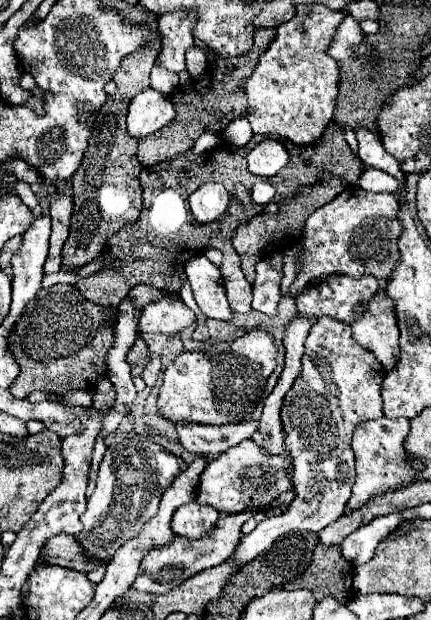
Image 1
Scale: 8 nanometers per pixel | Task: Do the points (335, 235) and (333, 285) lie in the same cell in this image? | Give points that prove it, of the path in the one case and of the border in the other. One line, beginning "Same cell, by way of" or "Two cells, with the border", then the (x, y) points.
Two cells, with the border (314, 284), (319, 279), (330, 276), (330, 274), (345, 274), (354, 278), (361, 278), (364, 274), (371, 274), (382, 284)

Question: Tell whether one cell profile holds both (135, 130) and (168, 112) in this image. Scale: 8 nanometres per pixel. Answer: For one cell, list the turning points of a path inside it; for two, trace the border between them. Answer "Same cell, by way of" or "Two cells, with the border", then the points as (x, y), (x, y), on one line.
Same cell, by way of (139, 119)

